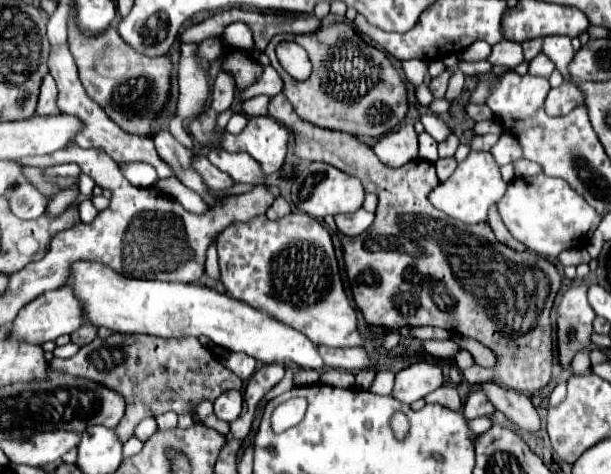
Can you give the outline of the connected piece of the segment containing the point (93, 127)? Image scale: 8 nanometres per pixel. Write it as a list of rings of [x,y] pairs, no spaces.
[[[61,44],[61,46],[49,46],[49,74],[55,78],[57,82],[57,88],[59,88],[59,110],[65,112],[65,114],[77,114],[83,122],[85,122],[85,128],[81,134],[77,134],[77,140],[75,144],[81,146],[81,148],[105,148],[105,152],[119,164],[123,166],[123,162],[147,162],[151,166],[157,168],[157,174],[159,178],[171,178],[175,176],[173,168],[161,160],[161,156],[157,154],[155,146],[153,146],[153,140],[145,138],[145,136],[137,136],[137,134],[125,134],[117,124],[113,124],[109,120],[109,116],[105,114],[105,110],[101,110],[101,106],[97,106],[97,102],[93,102],[83,86],[81,86],[81,80],[77,76],[77,66],[73,62],[73,56],[69,54],[69,46],[67,44]]]

